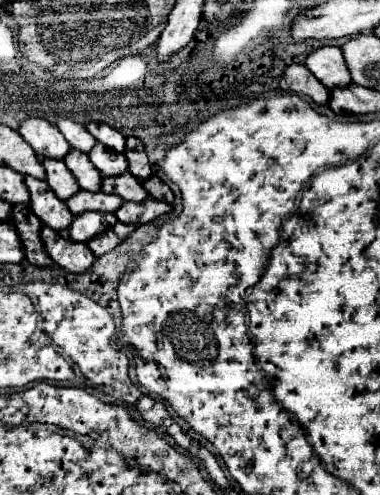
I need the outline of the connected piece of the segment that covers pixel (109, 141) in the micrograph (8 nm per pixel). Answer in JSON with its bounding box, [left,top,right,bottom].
[85,122,125,152]

